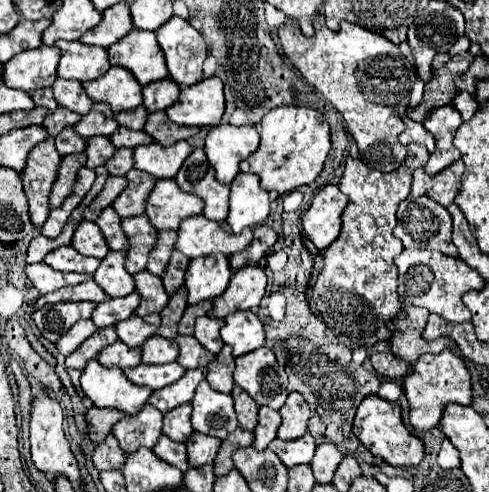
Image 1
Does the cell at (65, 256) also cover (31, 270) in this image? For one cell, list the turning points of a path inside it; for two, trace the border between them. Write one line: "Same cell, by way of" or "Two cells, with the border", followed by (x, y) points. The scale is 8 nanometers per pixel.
Two cells, with the border (44, 262), (46, 263), (46, 265), (49, 265), (52, 269), (55, 269), (56, 271), (76, 272), (90, 274), (93, 276)

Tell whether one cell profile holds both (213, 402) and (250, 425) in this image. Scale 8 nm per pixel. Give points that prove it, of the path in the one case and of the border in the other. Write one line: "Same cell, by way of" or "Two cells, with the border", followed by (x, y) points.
Two cells, with the border (231, 394), (232, 397), (234, 397), (234, 407), (236, 410), (239, 426)

